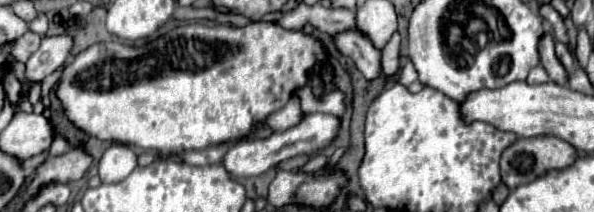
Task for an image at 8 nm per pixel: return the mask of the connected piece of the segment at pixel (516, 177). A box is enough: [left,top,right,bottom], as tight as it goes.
[501,135,577,189]

